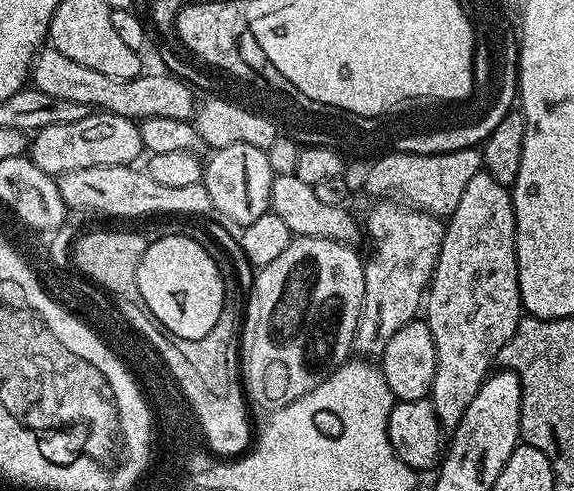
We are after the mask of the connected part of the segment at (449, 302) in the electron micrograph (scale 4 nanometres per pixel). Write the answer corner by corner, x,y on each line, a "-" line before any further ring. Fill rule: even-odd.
482,169
475,173
475,177
471,177
471,181
467,181
467,189
463,189
463,197
459,197
459,205
456,209
453,210
453,214
448,216
447,226
445,228
445,236
443,237
443,245
441,246
441,252
439,253
439,257
437,258
437,265
433,273
433,277
431,280
431,286
427,291
427,311
429,307
429,316
427,316
427,322
429,328
431,329
431,333
433,334
433,340
435,341
435,347
437,349
437,372
435,373
435,381
433,382
433,390
431,392
431,402
433,404
433,408
437,411
437,415
441,418
442,424
445,424
448,428
454,428
457,426
459,420
463,417
463,413
467,409
467,405
471,405
471,401
475,397
475,393
478,389
481,388
481,384
485,382
487,378
487,374
490,372
491,366
489,365
494,363
494,361
500,356
501,350
503,349
503,345
507,345
507,341
510,337
515,333
515,329
517,328
518,323
521,322
523,318
523,308
521,306
521,290
519,289
519,281
517,280
517,222
515,221
515,217
513,216
513,196
511,194
510,188
506,186
506,184
502,183
500,179
497,178
496,174
490,173
488,170

